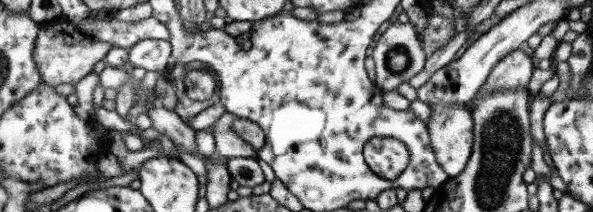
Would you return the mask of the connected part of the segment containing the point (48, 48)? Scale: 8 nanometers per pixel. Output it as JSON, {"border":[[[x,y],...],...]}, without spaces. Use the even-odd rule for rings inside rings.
{"border":[[[56,18],[52,23],[38,23],[34,41],[34,64],[40,71],[42,83],[55,87],[58,84],[74,84],[89,72],[98,60],[103,60],[112,48],[108,42],[96,42],[79,31],[76,25],[64,18]]]}

